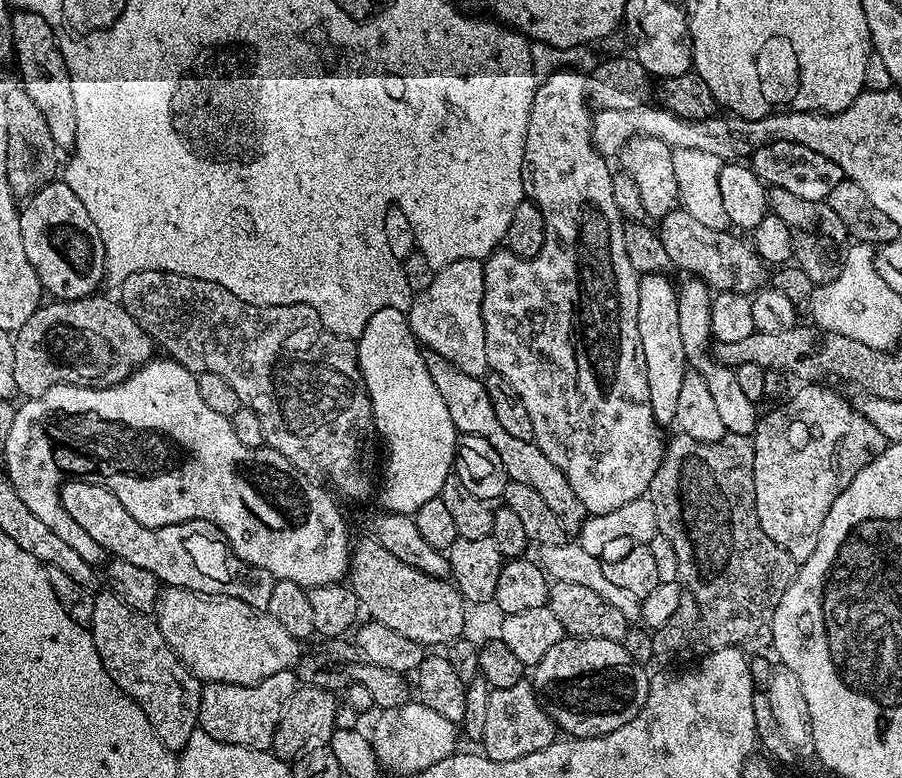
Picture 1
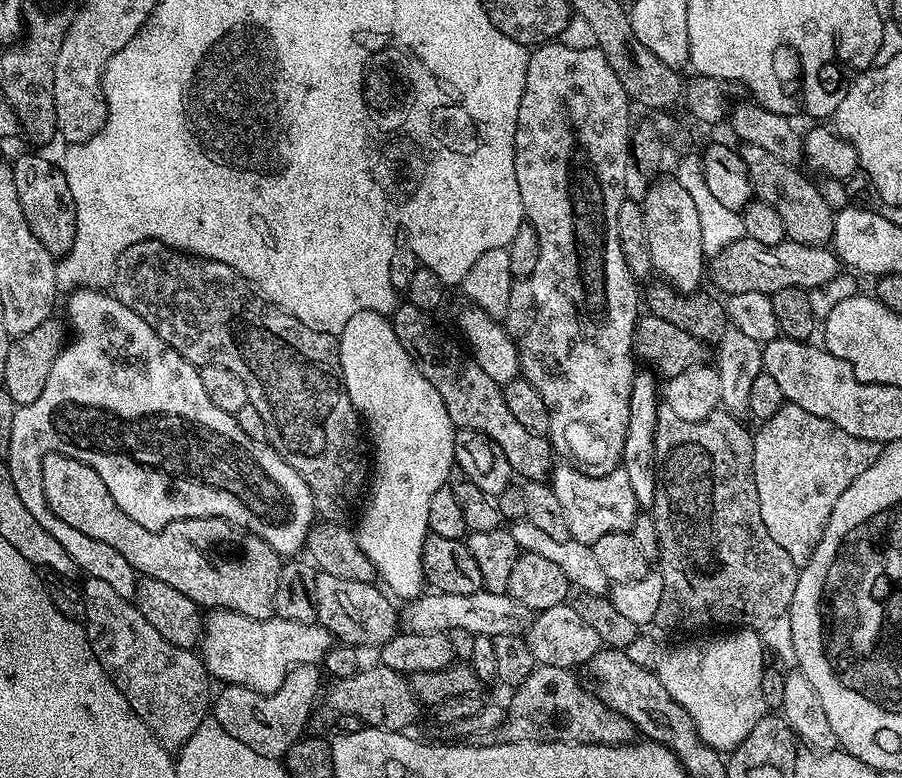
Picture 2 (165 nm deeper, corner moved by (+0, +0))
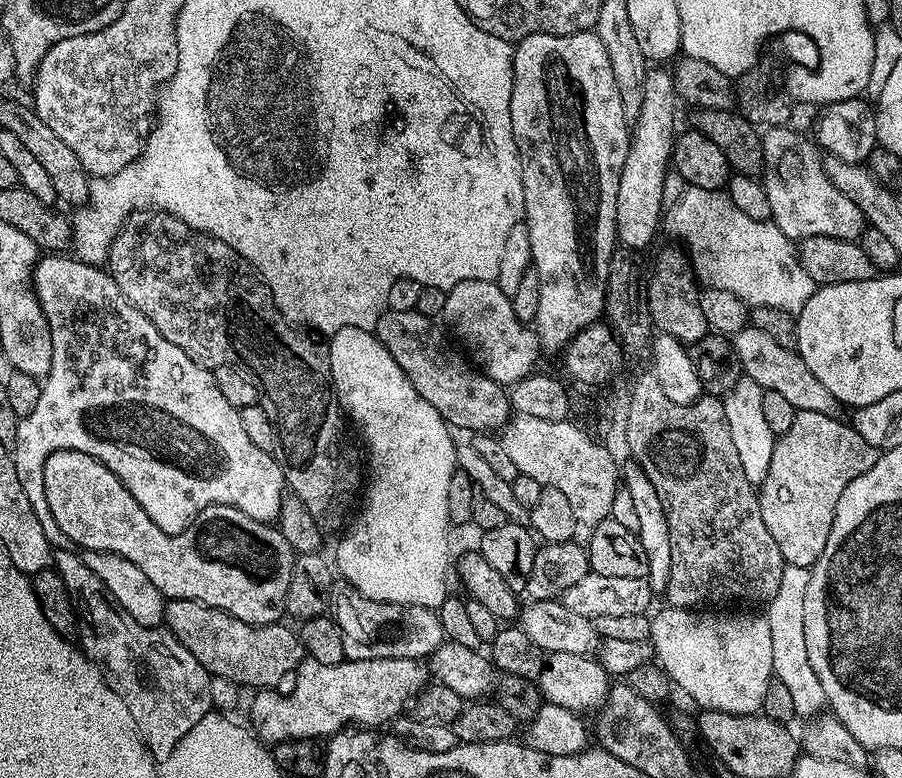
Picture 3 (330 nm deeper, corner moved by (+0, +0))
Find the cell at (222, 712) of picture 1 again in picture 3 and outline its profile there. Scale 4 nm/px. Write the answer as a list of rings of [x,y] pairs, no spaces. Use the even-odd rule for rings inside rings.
[[[305,658],[296,667],[292,689],[285,696],[280,690],[260,690],[253,695],[250,728],[265,745],[275,746],[287,740],[331,738],[349,726],[380,726],[376,724],[395,721],[429,680],[429,669],[418,660],[345,658],[338,666],[326,666]]]

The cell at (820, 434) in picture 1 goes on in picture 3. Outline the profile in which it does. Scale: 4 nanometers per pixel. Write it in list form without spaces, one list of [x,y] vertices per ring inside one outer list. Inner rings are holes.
[[[814,410],[797,412],[790,430],[786,430],[786,434],[782,434],[777,439],[774,446],[774,458],[770,460],[770,470],[758,490],[762,522],[766,522],[766,530],[770,530],[770,538],[774,538],[774,542],[778,542],[778,550],[782,554],[784,563],[790,566],[811,569],[812,565],[818,562],[818,558],[822,558],[822,550],[826,550],[826,542],[830,538],[830,526],[834,526],[834,510],[838,510],[838,498],[842,498],[842,490],[846,490],[846,486],[850,486],[850,482],[854,482],[854,478],[866,474],[866,470],[870,470],[870,466],[874,466],[874,462],[878,462],[880,457],[881,449],[870,446],[870,442],[866,442],[866,438],[862,438],[862,434],[858,434],[858,430],[854,430],[851,423],[844,421],[843,424],[842,421],[836,419],[835,415],[818,414]]]

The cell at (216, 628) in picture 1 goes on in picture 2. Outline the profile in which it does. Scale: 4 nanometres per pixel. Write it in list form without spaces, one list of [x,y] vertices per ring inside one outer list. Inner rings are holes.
[[[217,608],[207,613],[204,622],[204,634],[202,637],[202,659],[204,667],[208,669],[209,677],[213,681],[221,680],[221,685],[237,684],[243,688],[249,688],[255,692],[276,692],[282,686],[282,682],[295,668],[304,664],[319,665],[334,646],[332,633],[326,631],[322,625],[303,624],[302,622],[290,622],[283,620],[278,615],[272,615],[269,620],[250,618],[246,614],[231,612],[229,608]]]

